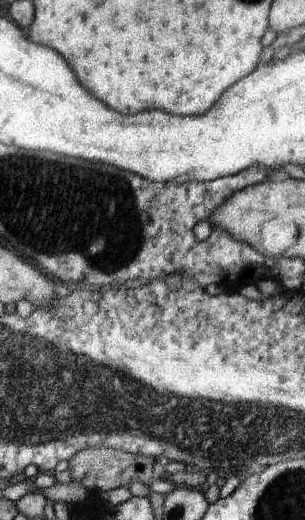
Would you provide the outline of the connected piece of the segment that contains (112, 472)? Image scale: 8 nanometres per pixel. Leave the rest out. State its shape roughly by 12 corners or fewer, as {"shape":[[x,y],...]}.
{"shape":[[114,448],[69,459],[76,483],[96,491],[144,484],[156,459]]}

